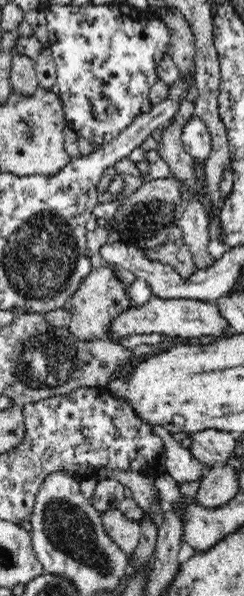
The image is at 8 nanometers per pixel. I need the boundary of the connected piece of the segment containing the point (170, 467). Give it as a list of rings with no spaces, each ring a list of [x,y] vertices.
[[[160,426],[152,427],[152,429],[164,442],[166,473],[180,485],[191,481],[201,482],[207,472],[207,467],[194,457],[189,448],[180,446],[169,431]]]

